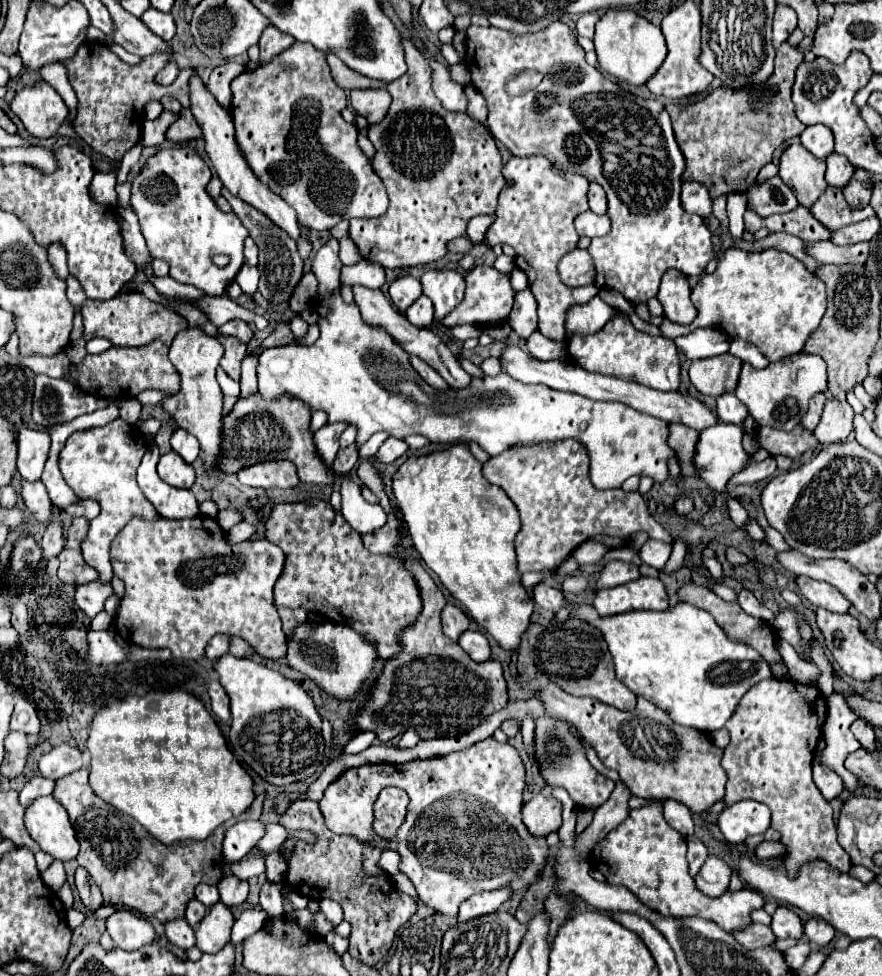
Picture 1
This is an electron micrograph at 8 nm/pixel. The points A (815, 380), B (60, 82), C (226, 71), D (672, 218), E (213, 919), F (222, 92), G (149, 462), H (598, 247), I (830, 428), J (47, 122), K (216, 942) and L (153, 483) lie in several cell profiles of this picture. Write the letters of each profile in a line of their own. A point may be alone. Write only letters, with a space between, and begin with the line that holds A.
A
B
C F
D H
E K
G L
I
J

